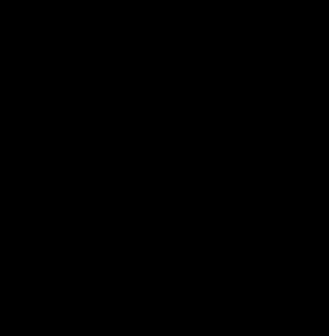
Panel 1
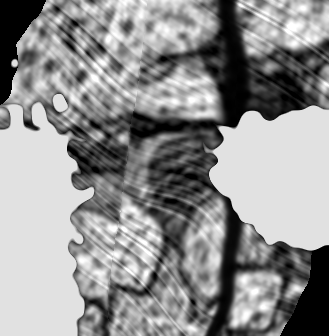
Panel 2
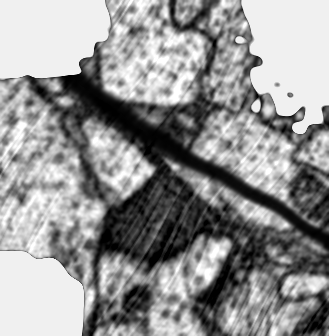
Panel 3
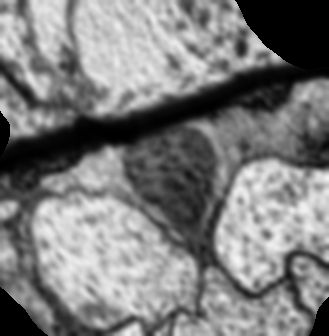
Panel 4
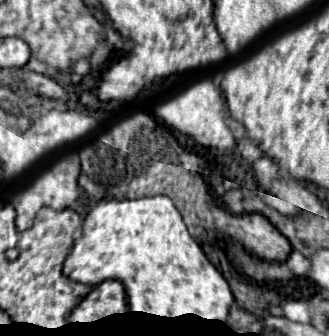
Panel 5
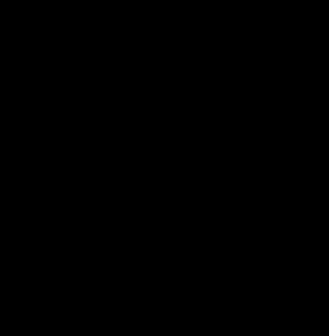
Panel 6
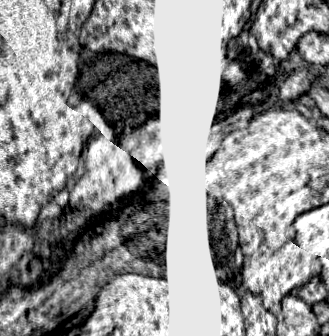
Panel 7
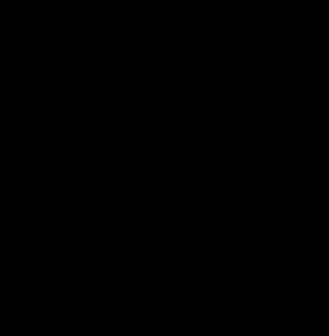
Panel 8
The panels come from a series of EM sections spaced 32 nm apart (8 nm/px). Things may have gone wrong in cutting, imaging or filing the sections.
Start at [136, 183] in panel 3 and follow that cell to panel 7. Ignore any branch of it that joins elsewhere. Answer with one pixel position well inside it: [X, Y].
[106, 168]

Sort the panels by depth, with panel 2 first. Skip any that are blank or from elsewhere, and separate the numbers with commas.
2, 4, 7, 5, 3

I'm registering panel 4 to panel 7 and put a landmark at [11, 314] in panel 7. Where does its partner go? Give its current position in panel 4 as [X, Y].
[316, 91]

